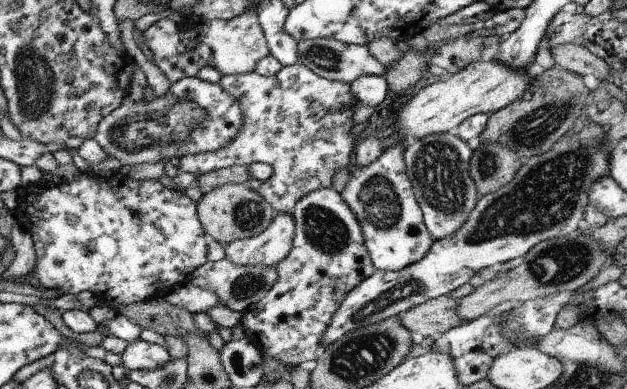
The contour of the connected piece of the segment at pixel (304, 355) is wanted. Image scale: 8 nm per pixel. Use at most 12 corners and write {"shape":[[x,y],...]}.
{"shape":[[332,187],[292,207],[292,249],[239,325],[261,357],[317,358],[376,269]]}

